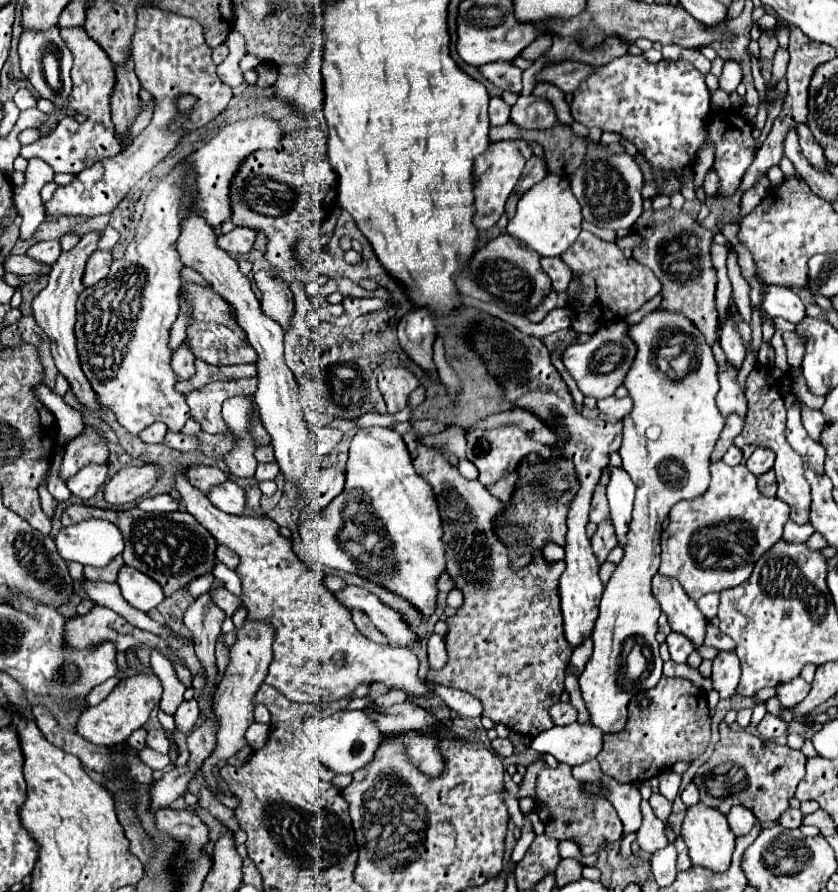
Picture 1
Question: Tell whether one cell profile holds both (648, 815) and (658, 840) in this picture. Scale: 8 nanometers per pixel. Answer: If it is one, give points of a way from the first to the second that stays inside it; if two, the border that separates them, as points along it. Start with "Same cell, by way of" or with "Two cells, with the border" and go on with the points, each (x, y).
Same cell, by way of (650, 828)

